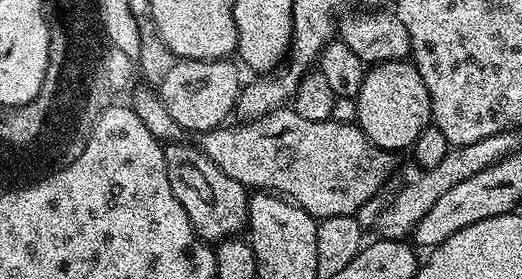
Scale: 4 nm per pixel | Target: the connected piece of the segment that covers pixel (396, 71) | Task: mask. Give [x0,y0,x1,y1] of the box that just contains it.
[354,59,432,153]

